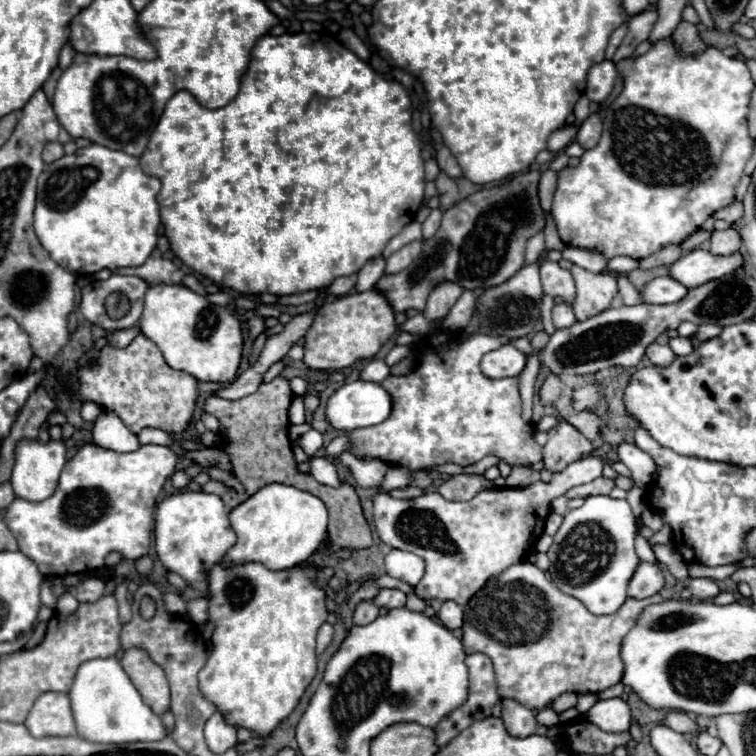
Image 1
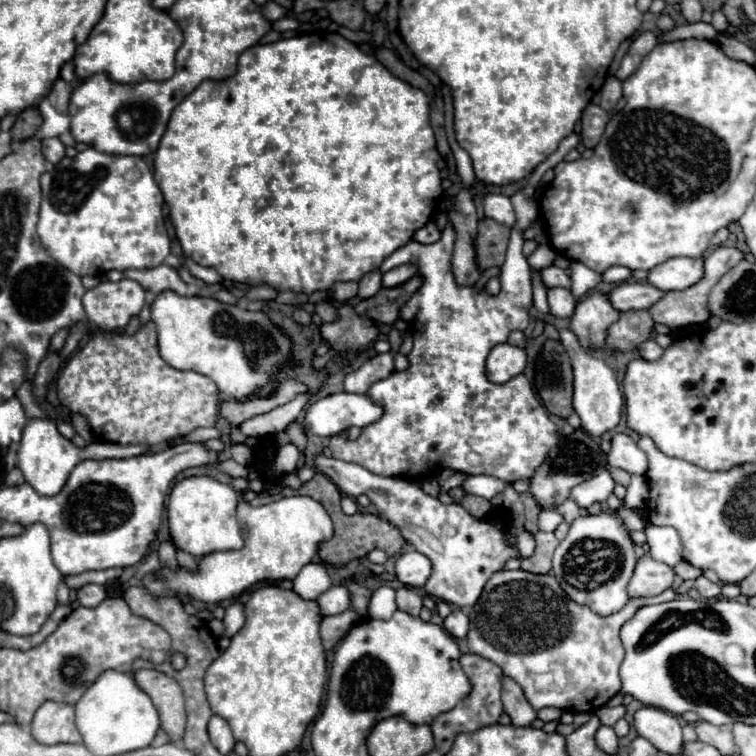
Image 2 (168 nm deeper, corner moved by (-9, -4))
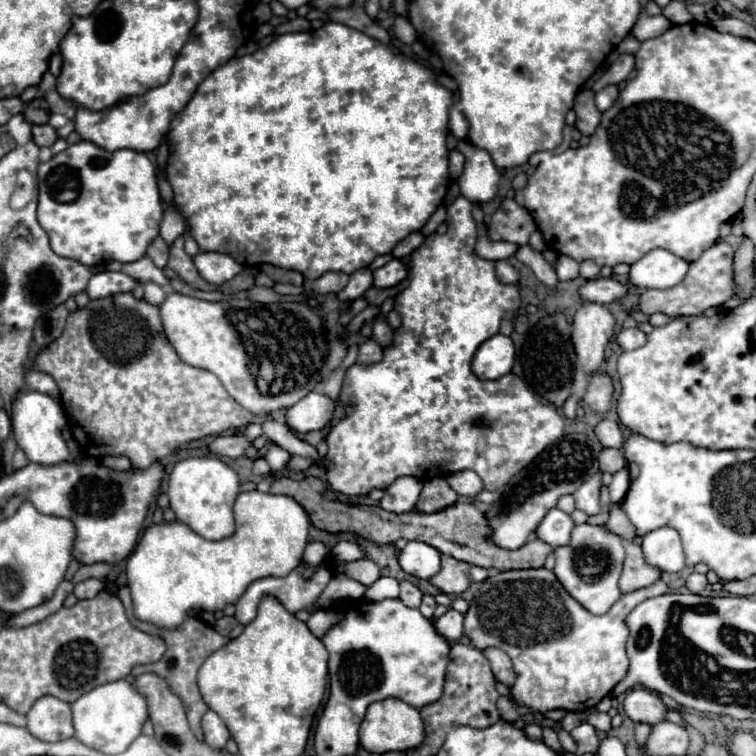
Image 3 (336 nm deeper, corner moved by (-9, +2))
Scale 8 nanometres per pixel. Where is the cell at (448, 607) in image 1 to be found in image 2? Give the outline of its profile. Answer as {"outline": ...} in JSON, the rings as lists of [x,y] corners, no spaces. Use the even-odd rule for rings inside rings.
{"outline":[[[457,609],[457,611],[453,611],[453,613],[445,619],[443,627],[445,627],[445,631],[447,631],[451,637],[463,639],[463,637],[467,635],[467,631],[469,631],[469,619],[467,619],[467,615],[465,615],[463,611]]]}

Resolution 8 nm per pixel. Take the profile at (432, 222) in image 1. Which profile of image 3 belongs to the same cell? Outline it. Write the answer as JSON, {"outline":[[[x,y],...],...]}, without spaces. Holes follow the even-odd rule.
{"outline":[[[415,231],[415,233],[411,233],[409,237],[405,237],[405,239],[393,249],[393,255],[395,255],[397,259],[403,259],[403,257],[407,257],[413,249],[417,249],[419,245],[423,245],[423,241],[425,241],[425,235],[423,235],[421,231]]]}

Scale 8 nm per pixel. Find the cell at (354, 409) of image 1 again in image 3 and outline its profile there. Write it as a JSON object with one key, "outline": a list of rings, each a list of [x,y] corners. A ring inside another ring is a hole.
{"outline":[[[311,391],[287,411],[287,425],[297,433],[323,429],[335,413],[335,401],[325,393]]]}

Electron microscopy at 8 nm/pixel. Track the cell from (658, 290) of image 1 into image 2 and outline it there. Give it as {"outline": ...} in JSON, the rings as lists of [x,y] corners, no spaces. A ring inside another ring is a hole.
{"outline":[[[627,281],[613,287],[607,293],[607,297],[609,297],[609,303],[623,313],[623,311],[635,311],[635,309],[649,309],[655,301],[663,297],[663,291],[649,283]]]}

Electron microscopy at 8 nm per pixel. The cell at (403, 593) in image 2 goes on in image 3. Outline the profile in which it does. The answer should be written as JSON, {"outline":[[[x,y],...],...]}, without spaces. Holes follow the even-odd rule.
{"outline":[[[401,581],[401,595],[399,595],[399,599],[407,607],[419,607],[421,605],[421,599],[423,599],[423,593],[411,581]]]}

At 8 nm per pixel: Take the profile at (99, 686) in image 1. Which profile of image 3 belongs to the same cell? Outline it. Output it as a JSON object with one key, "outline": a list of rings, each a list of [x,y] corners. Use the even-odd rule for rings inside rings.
{"outline":[[[125,679],[91,689],[89,693],[81,695],[71,705],[71,709],[73,709],[75,737],[83,745],[97,749],[101,753],[107,753],[107,755],[123,753],[141,735],[143,723],[149,719],[147,699],[135,689],[135,685],[131,685]]]}

